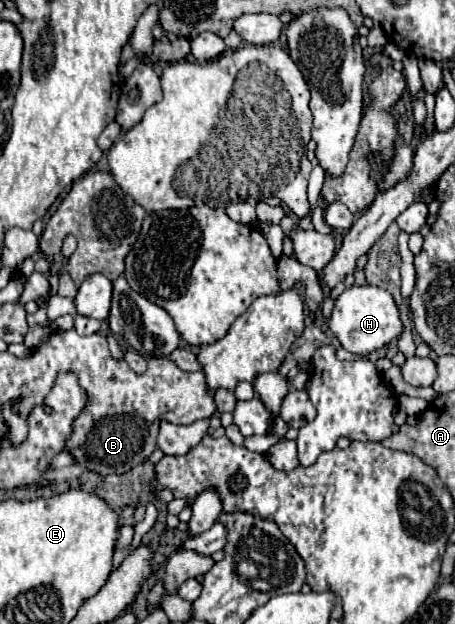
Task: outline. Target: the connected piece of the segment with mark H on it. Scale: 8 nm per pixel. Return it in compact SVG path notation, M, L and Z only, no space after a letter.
M353 285L351 289L345 289L341 297L335 301L335 309L327 325L333 331L333 335L339 339L343 349L361 357L369 357L377 349L399 339L399 335L403 333L403 321L391 293L387 293L387 289L371 285L363 287Z

